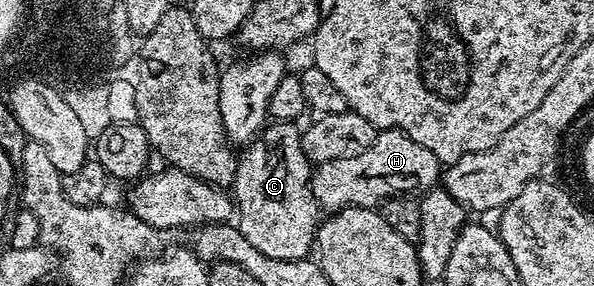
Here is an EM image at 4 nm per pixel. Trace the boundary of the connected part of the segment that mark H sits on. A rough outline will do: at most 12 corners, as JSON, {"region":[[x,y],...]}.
{"region":[[397,128],[316,165],[322,209],[376,209],[438,187],[443,165]]}

